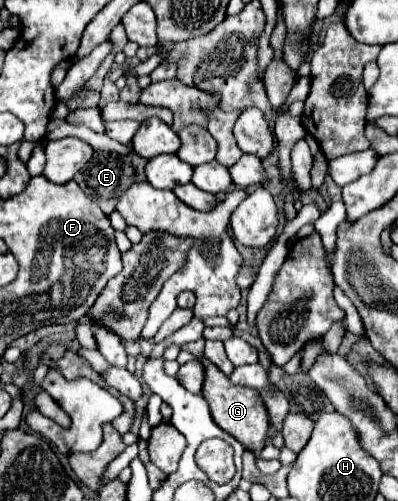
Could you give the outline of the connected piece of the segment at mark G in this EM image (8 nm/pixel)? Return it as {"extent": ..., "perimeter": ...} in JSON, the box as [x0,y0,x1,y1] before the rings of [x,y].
{"extent":[183,339,269,453],"perimeter":[[[203,339],[193,341],[193,343],[185,343],[183,349],[191,351],[201,361],[201,365],[205,369],[205,381],[203,381],[201,395],[205,397],[205,401],[207,401],[211,413],[213,413],[213,421],[217,421],[217,425],[221,425],[221,429],[225,429],[225,433],[233,435],[245,449],[249,449],[253,453],[259,453],[265,447],[269,417],[267,417],[265,405],[261,403],[261,397],[257,395],[257,391],[253,391],[249,387],[233,385],[225,373],[221,373],[211,361],[205,361],[205,357],[201,357]]]}

